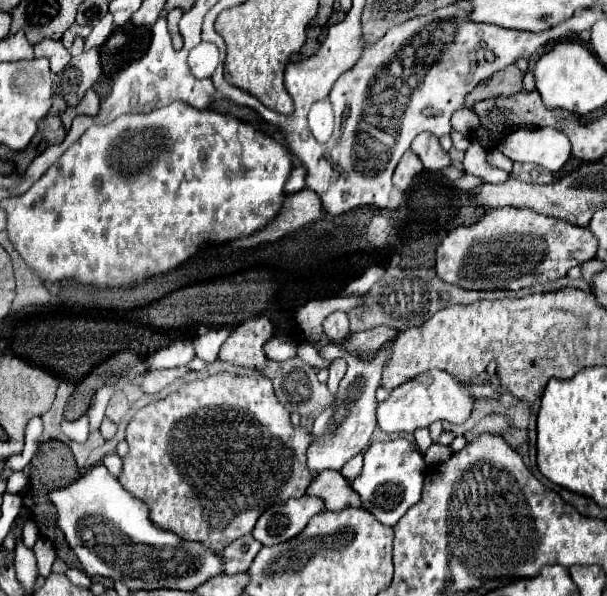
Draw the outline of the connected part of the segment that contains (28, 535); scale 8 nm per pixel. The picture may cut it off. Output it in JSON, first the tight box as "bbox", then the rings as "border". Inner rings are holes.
{"bbox":[23,520,39,548],"border":[[[27,520],[25,526],[23,526],[23,544],[27,548],[33,548],[35,542],[39,538],[39,530],[37,530],[37,524],[33,520]]]}

